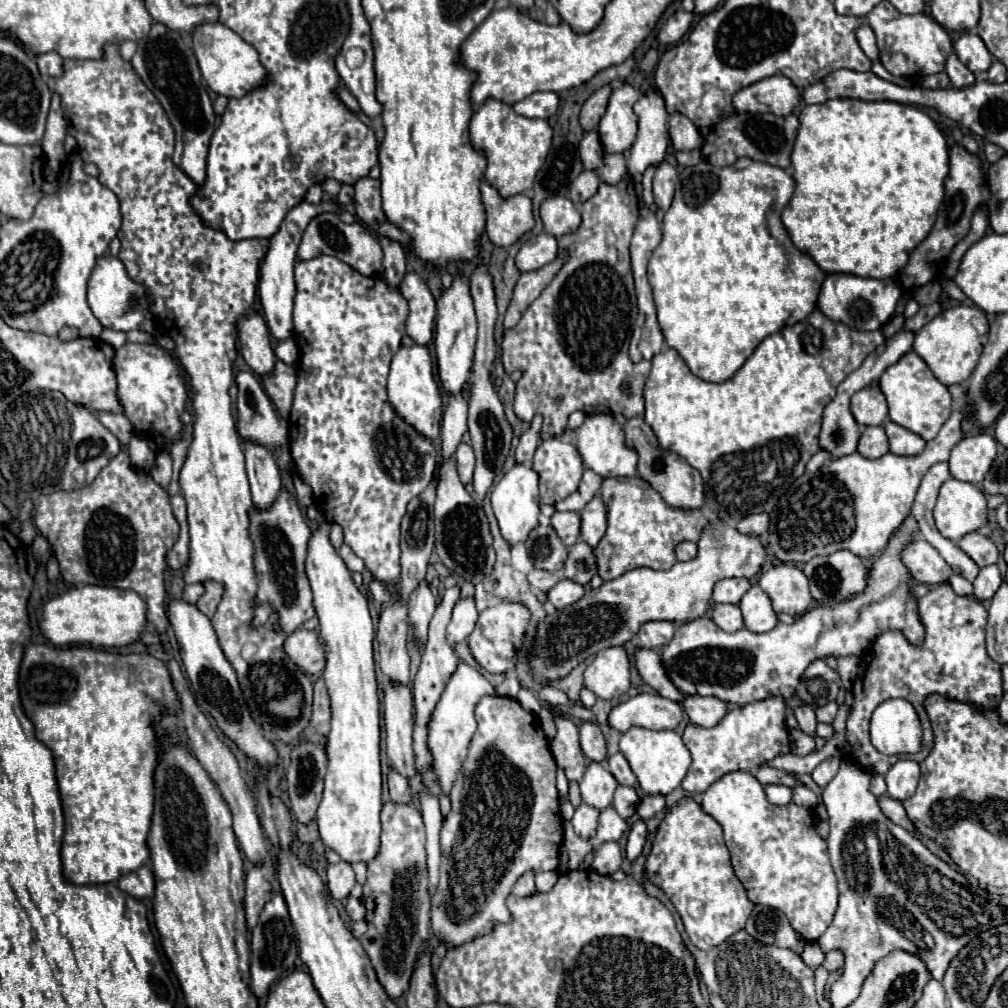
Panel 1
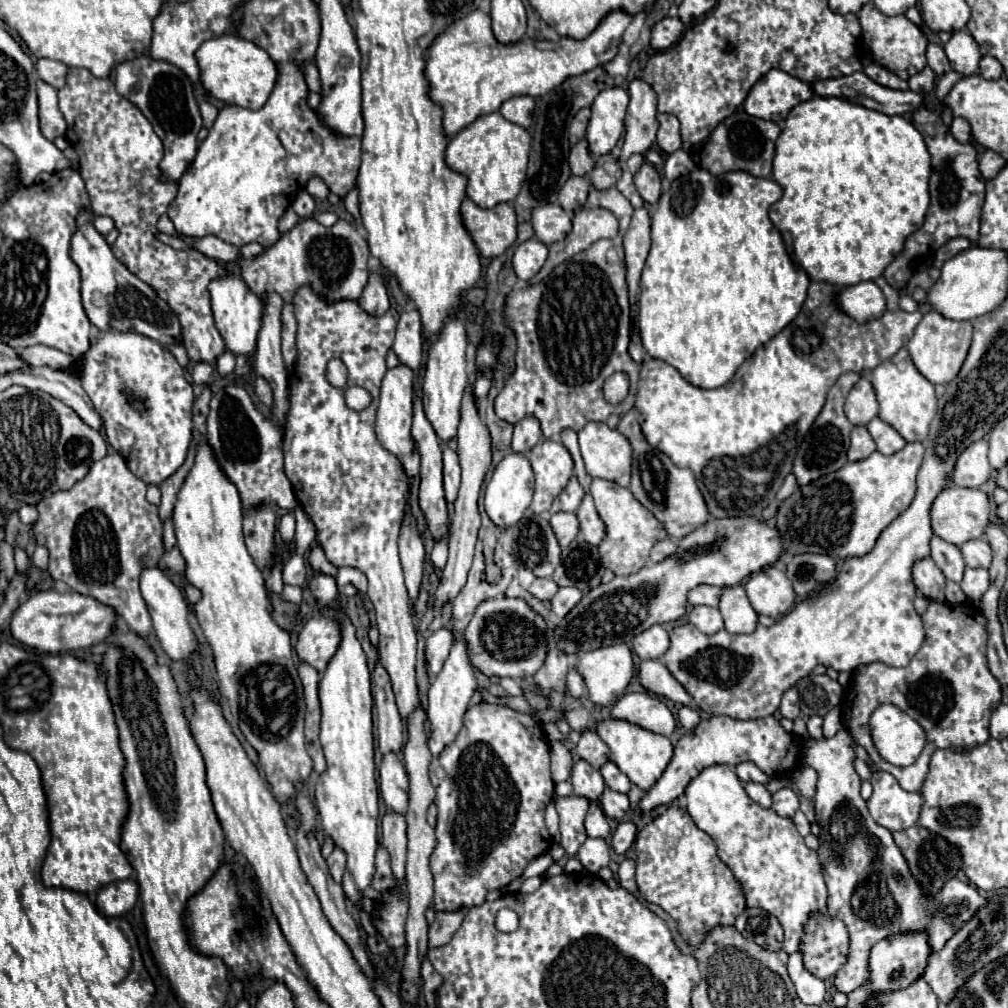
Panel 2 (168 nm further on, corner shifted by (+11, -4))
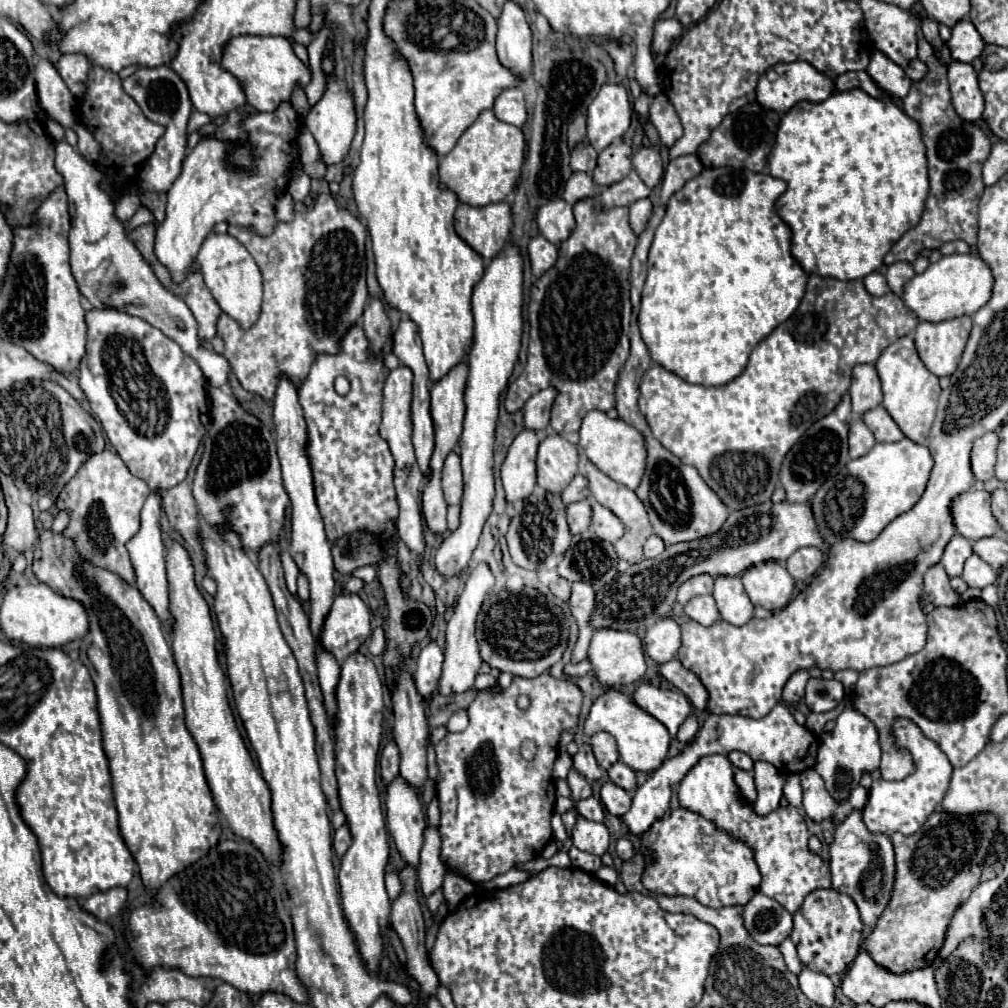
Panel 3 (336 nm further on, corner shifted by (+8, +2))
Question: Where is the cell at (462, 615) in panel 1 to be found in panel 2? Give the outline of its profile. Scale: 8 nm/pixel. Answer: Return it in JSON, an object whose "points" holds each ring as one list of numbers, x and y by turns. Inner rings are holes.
{"points":[[439,629,439,631,431,633,431,637,427,639,427,643,425,643,425,669,427,669,429,677,433,677,441,671,447,655,449,655,451,643,453,643,453,633,447,629]]}

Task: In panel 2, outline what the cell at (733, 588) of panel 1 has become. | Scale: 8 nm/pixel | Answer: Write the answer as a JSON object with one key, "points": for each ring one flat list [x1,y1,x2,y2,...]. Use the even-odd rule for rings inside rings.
{"points":[[697,585,687,593,687,603,689,605,709,605,717,607,719,605,719,595,721,589,715,585]]}

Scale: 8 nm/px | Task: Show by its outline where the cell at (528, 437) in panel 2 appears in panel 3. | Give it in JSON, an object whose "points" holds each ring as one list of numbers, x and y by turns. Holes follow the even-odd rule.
{"points":[[550,387,550,389,544,389,536,395,532,395,522,413,524,413,524,427,526,429,534,429,534,431,542,431,548,427,550,423,550,409,552,409,552,401,556,397,556,391]]}

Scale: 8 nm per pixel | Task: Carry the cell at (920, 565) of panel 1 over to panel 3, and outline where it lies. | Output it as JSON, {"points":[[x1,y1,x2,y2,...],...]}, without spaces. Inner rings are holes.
{"points":[[940,563,932,565,924,575,924,595,930,603,938,605,958,605,960,595,950,587,950,577]]}

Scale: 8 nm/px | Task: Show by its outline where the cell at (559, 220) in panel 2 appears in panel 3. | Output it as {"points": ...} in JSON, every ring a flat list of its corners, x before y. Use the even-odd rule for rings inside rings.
{"points":[[562,199,548,201,542,205,536,213,536,223,540,233,550,241,550,243,562,243,570,233,574,231,574,215,572,207,566,205]]}

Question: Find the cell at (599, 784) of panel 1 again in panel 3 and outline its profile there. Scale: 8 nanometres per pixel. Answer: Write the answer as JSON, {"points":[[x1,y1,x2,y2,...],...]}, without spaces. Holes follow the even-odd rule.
{"points":[[582,743,578,753,574,755,574,769,578,773,582,773,588,781,600,781,602,777,602,769,598,767,596,759,594,759,594,753,592,753,592,747,590,743]]}

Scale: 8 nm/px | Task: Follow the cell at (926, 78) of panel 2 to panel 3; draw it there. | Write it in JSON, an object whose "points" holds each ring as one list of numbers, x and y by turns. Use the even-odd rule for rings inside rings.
{"points":[[914,59,914,61,908,65,908,69,906,69,906,75,908,75,912,81,922,81,922,79,926,77,926,73,928,73,928,65,926,65,924,61,920,61,920,59]]}

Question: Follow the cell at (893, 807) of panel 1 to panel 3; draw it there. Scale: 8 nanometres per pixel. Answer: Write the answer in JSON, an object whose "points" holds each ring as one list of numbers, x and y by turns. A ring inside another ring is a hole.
{"points":[[934,811,928,817,928,821,922,825,922,829,918,829,918,833,912,833,910,837,906,837,904,833,890,835,890,839,894,843,894,851,896,851,896,885,894,885,894,893,892,893,892,899,890,899,884,915,878,919,876,929,866,939,866,949,878,965,900,975,904,971,928,967,936,959,938,951,942,949,944,933,952,919,952,913,968,899,970,891,980,881,980,871,982,871,982,865,988,855,988,847,992,843,996,829,998,829,998,819,990,813,964,815,964,817,952,815,950,817,950,833,948,833,948,813],[962,871,964,871,964,885,952,885,952,881]]}

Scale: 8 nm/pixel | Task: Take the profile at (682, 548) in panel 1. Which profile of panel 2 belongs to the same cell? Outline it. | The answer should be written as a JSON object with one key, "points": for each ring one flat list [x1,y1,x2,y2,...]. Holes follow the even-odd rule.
{"points":[[665,537,665,539,661,539,661,541,657,541,655,545,653,545,653,549,651,549,651,561,653,563,659,563,659,561,663,561,663,559,667,559,669,555,673,555,675,553,675,541,673,539,669,539,669,537]]}

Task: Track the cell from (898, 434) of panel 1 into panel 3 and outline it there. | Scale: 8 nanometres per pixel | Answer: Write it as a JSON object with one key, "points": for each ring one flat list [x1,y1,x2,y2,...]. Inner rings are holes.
{"points":[[876,407,868,413,864,413,866,425,870,425,870,431,874,433,878,443,894,443,904,439,904,433,898,429,894,419,888,415,884,407]]}

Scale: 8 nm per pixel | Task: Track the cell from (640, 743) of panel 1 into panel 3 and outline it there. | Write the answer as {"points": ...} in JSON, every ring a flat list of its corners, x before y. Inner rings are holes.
{"points":[[614,689,606,691,604,695,600,695,592,709,590,715,584,723,584,733,590,737,596,731,606,731,610,735,614,735,616,743,618,743,618,751,620,751,620,759,632,767,634,771,642,771,642,773,652,773,654,769,658,769,662,765,662,761,668,755,668,747,670,747,670,733,668,729,654,719,652,715,648,715,646,711,642,711,632,699,630,695,618,693]]}

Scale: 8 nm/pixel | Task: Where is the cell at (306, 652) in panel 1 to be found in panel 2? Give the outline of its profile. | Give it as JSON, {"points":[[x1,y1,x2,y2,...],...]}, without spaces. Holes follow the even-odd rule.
{"points":[[319,615,303,625,295,651,301,661,309,663,319,673,323,673,327,663,335,655,339,643,341,643,341,621,337,617]]}

